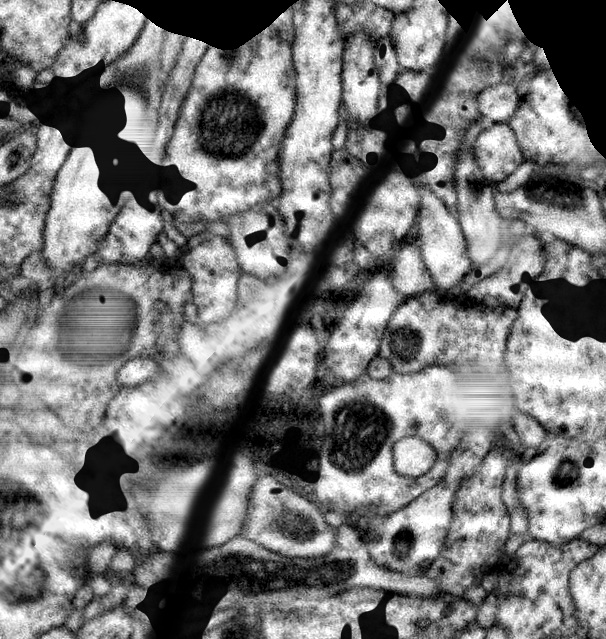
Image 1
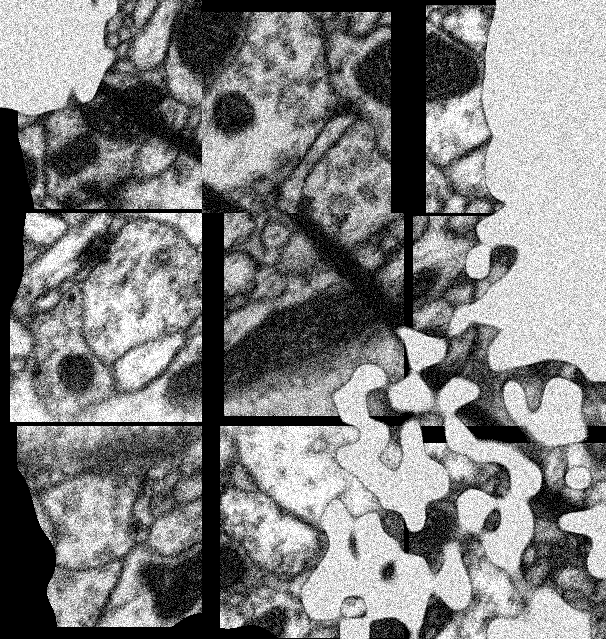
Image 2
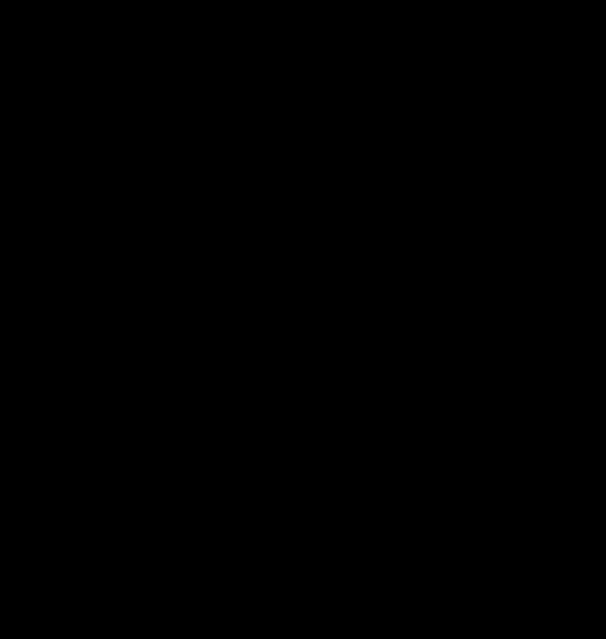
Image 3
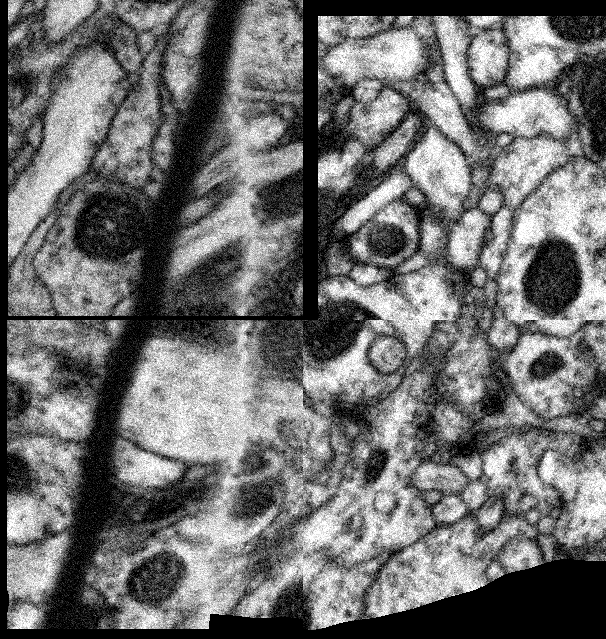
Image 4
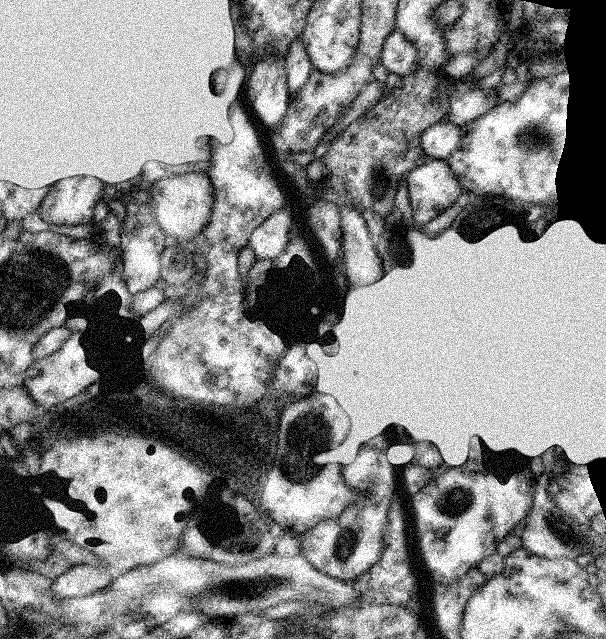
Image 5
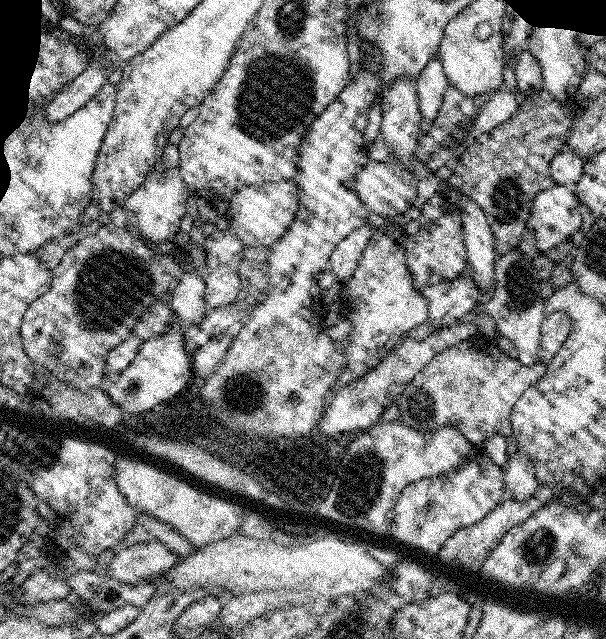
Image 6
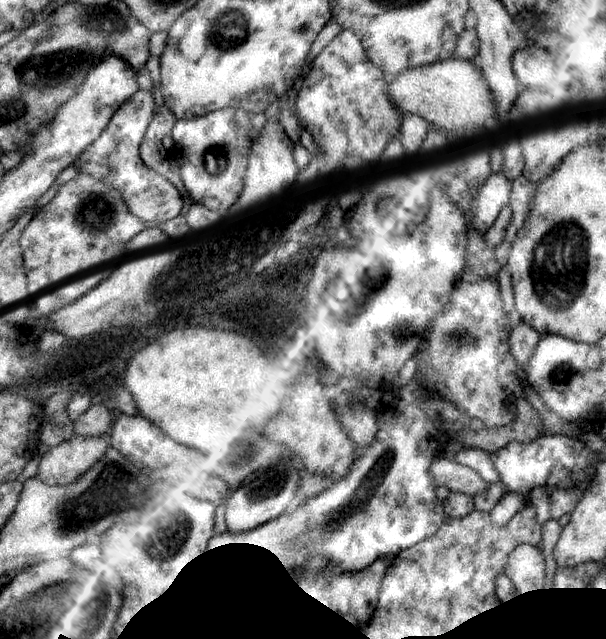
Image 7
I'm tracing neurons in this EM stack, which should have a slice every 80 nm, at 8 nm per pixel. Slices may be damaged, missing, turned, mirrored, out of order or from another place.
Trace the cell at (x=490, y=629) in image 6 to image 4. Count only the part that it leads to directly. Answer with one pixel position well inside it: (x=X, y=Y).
(x=511, y=467)

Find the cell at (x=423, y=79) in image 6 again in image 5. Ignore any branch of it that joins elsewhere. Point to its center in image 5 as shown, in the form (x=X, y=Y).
(x=299, y=67)

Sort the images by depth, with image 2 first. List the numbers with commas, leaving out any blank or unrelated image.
2, 7, 4, 1, 5, 6

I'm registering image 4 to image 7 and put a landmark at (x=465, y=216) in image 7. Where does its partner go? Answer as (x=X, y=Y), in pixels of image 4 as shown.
(x=454, y=253)

